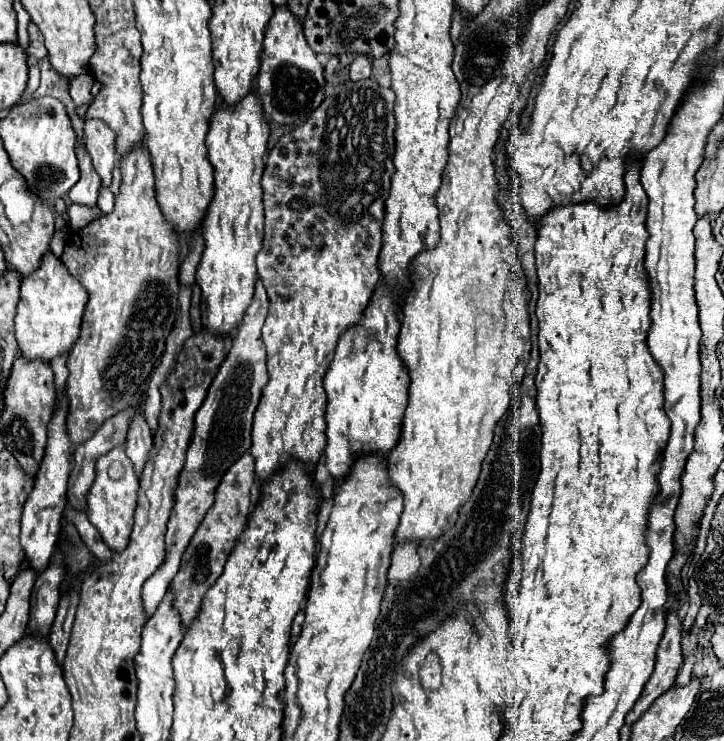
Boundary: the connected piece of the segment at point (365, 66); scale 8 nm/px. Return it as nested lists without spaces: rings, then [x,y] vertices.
[[[358,56],[354,58],[354,62],[348,68],[348,76],[350,80],[364,80],[370,76],[370,60],[368,56]]]

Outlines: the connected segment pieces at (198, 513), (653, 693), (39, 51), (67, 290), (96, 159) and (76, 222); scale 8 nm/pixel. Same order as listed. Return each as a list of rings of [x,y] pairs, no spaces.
[[[262,280],[256,284],[256,292],[252,298],[252,304],[248,306],[242,324],[236,332],[236,338],[232,340],[232,348],[222,362],[216,378],[212,380],[212,386],[208,388],[208,396],[202,404],[202,408],[196,412],[196,430],[188,448],[186,466],[180,474],[180,482],[176,488],[176,504],[170,514],[168,532],[166,532],[166,560],[160,566],[160,570],[146,580],[142,598],[148,618],[154,614],[154,608],[164,598],[172,578],[176,576],[182,554],[194,536],[196,528],[204,520],[208,508],[214,504],[214,492],[220,484],[222,476],[226,474],[226,468],[230,468],[238,456],[250,450],[252,446],[252,418],[254,410],[258,406],[258,400],[262,396],[262,388],[266,386],[268,372],[266,372],[266,348],[262,342],[262,326],[268,314],[268,296],[262,286]]]
[[[672,610],[666,618],[666,630],[664,636],[658,644],[658,652],[656,652],[656,668],[650,676],[650,680],[646,682],[640,700],[634,704],[634,708],[628,712],[626,716],[626,724],[634,724],[650,706],[652,702],[662,696],[666,690],[670,690],[674,686],[674,678],[678,674],[678,668],[682,664],[682,648],[680,648],[680,640],[682,640],[682,624],[678,618],[678,612]]]
[[[30,22],[28,26],[28,34],[30,34],[30,44],[28,44],[28,54],[32,56],[32,60],[42,60],[48,56],[48,50],[44,46],[44,36],[38,30],[38,26],[34,22]]]
[[[48,252],[42,258],[40,268],[36,268],[30,276],[22,278],[20,300],[14,318],[16,340],[22,350],[22,356],[26,356],[28,360],[34,358],[52,360],[62,352],[68,352],[80,334],[86,302],[88,302],[86,288],[82,288],[82,284],[70,276],[68,268],[60,262],[60,258]]]
[[[86,120],[84,134],[86,134],[84,140],[86,150],[92,156],[94,168],[102,178],[102,186],[108,186],[112,180],[112,168],[118,164],[114,130],[102,120]]]
[[[70,204],[68,206],[68,216],[70,216],[70,228],[72,228],[72,232],[78,232],[86,224],[90,224],[92,220],[100,218],[102,210],[98,206],[86,208],[86,206],[80,206],[80,204]]]

